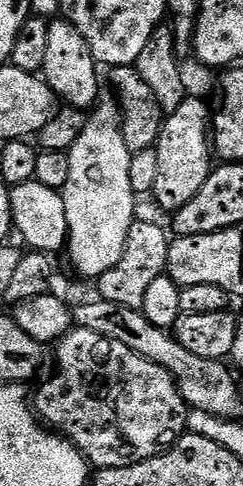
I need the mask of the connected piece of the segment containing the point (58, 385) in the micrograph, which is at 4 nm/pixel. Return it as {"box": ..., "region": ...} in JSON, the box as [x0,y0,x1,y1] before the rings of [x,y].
{"box":[34,327,190,468],"region":[[[81,327],[66,332],[60,338],[60,342],[55,344],[54,351],[56,351],[56,372],[48,380],[45,378],[39,384],[41,387],[37,389],[36,395],[34,391],[34,410],[51,430],[69,439],[84,454],[84,458],[88,460],[93,468],[129,467],[135,463],[152,459],[156,455],[163,455],[165,451],[170,450],[186,434],[190,408],[185,403],[182,393],[178,393],[178,385],[174,381],[174,377],[170,377],[170,373],[166,373],[166,369],[162,369],[162,365],[154,365],[154,361],[134,353],[134,349],[126,349],[126,345],[121,345],[119,341],[110,341],[98,333],[90,333],[90,329],[82,329]]]}

